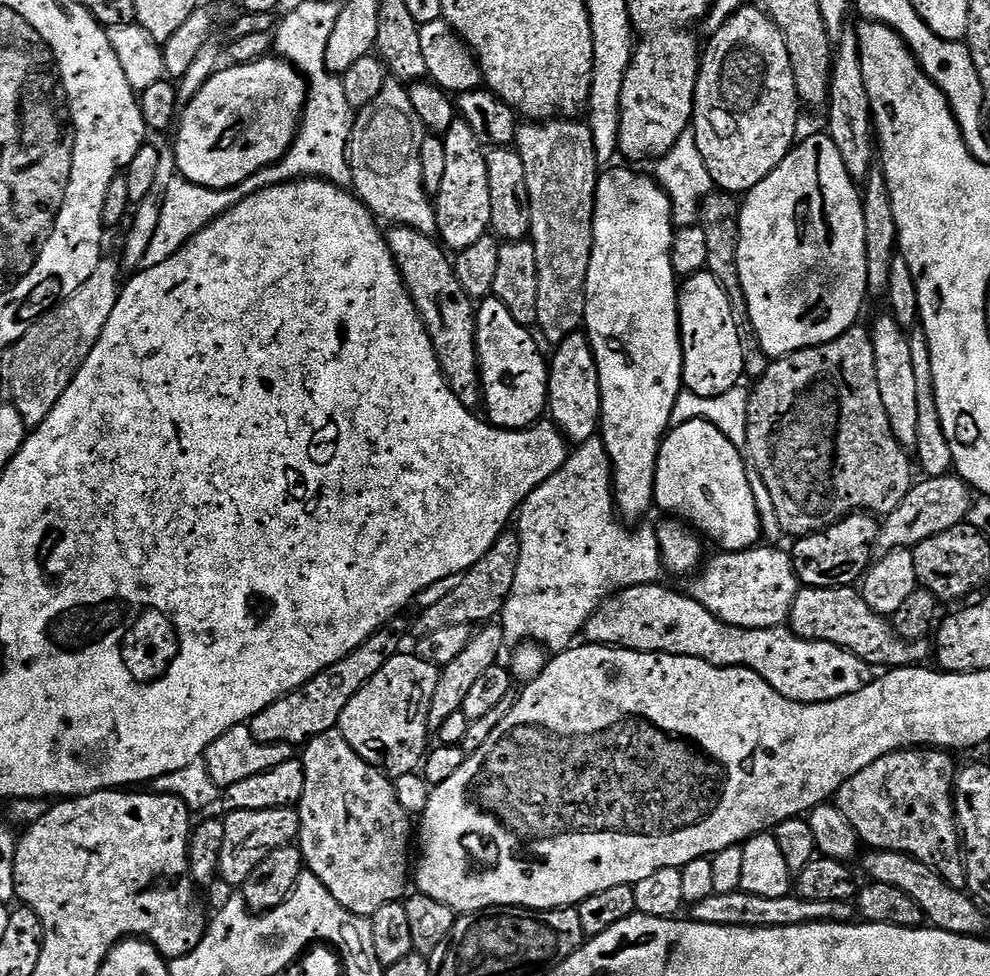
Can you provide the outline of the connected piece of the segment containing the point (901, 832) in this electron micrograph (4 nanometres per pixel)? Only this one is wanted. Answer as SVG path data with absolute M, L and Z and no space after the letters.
M917 747L915 750L891 752L878 762L870 762L866 770L858 770L854 778L847 780L836 792L834 803L839 812L854 826L857 836L869 849L885 848L914 857L930 870L934 870L946 883L961 890L967 889L968 874L962 855L960 829L956 826L954 785L958 764L947 751Z

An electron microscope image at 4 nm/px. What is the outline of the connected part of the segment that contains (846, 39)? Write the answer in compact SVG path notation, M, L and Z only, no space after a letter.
M848 32L841 38L840 44L835 45L834 59L832 62L832 78L828 89L828 128L827 135L832 137L836 152L842 154L842 162L850 174L850 178L863 182L868 176L868 171L874 164L874 125L872 111L868 105L866 84L862 78L862 62L860 54L862 45L856 41L856 36Z

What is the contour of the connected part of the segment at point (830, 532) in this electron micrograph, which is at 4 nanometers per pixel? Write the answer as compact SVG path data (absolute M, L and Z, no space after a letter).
M854 512L838 523L809 536L801 536L790 548L797 581L805 588L851 588L863 581L874 560L876 535L880 533L877 517Z

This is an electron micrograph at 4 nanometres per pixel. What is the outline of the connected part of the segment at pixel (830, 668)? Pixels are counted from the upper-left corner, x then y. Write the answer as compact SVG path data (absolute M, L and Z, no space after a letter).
M787 626L760 628L760 669L756 673L778 694L799 704L821 704L854 694L866 683L864 661L845 648L821 640L804 640Z

